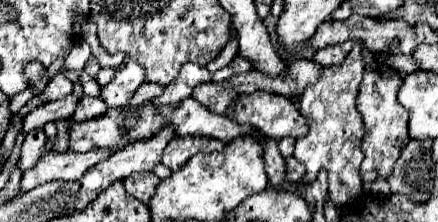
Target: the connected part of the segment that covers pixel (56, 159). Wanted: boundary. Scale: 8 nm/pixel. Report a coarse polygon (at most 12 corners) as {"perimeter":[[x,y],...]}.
{"perimeter":[[109,150],[47,152],[21,178],[21,192],[79,180]]}

